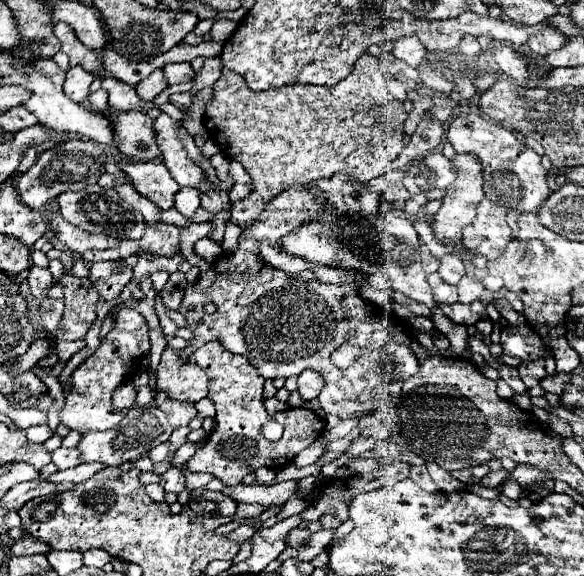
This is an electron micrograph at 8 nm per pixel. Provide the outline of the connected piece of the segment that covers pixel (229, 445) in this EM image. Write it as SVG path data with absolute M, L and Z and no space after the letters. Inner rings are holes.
M219 339L205 343L191 357L191 365L201 367L209 377L209 399L215 403L215 431L207 437L205 445L189 459L187 467L195 473L209 473L221 479L225 485L237 485L247 473L253 473L260 467L281 469L297 457L299 451L309 447L325 429L325 423L319 415L309 409L287 409L285 413L269 415L263 405L263 377L251 367L243 355L227 351ZM275 419L283 425L283 437L279 441L267 441L261 435L263 423Z

